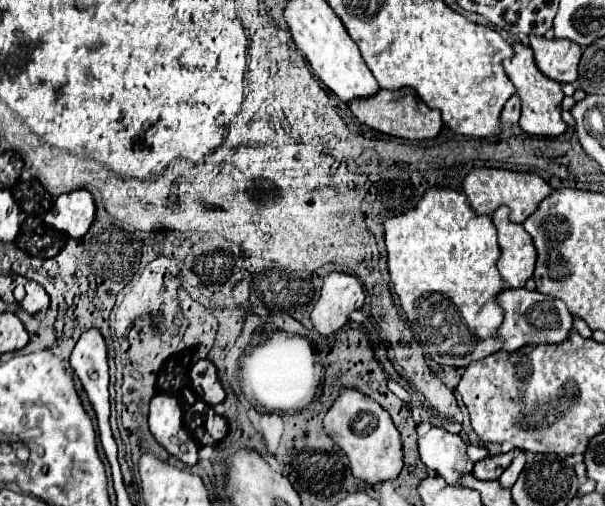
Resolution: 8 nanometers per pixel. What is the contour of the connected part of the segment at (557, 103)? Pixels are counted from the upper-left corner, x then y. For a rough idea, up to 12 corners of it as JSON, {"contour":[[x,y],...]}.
{"contour":[[515,42],[505,74],[521,98],[519,126],[561,136],[561,84],[539,72]]}

